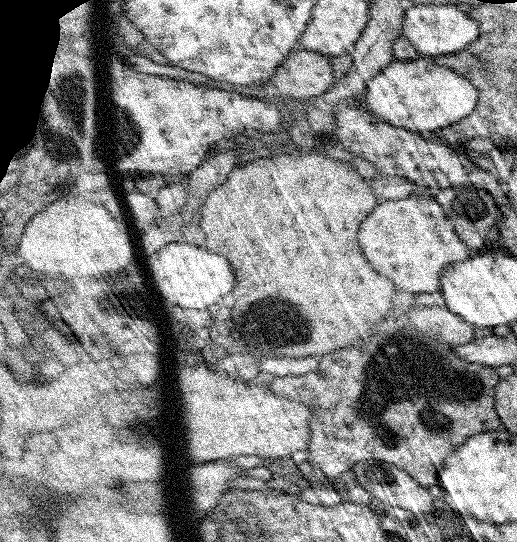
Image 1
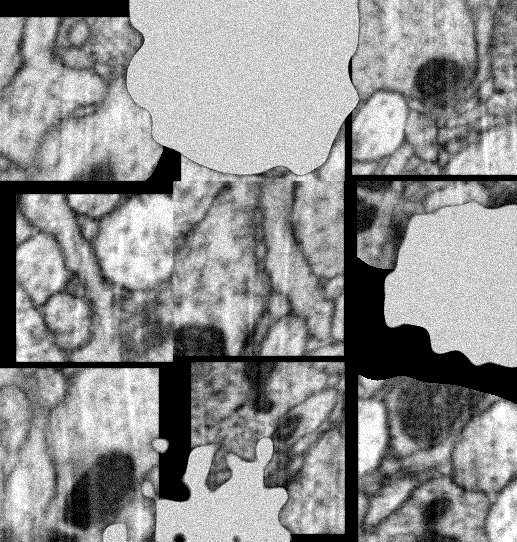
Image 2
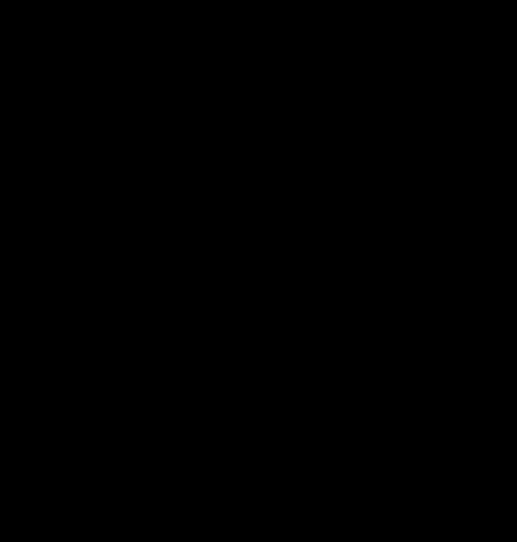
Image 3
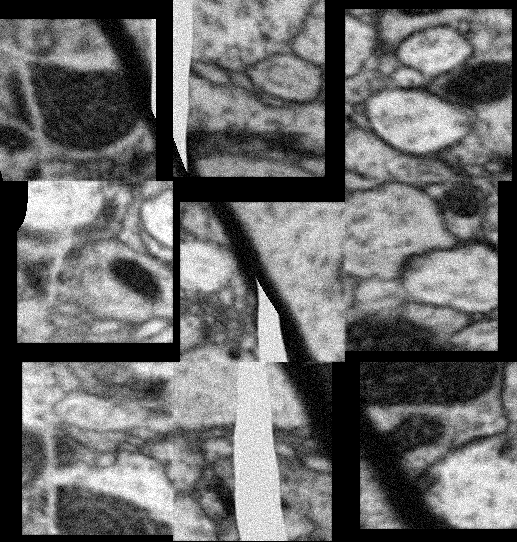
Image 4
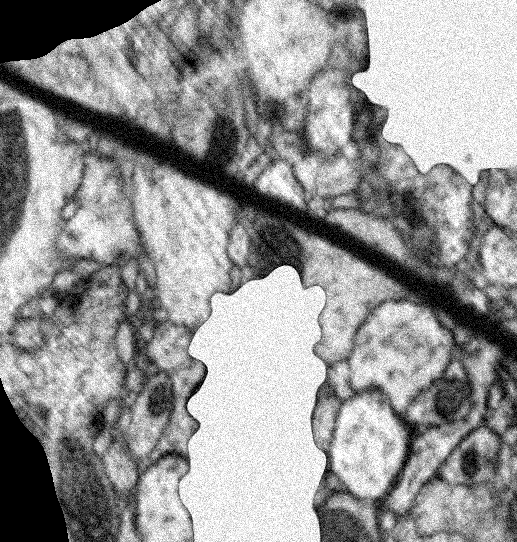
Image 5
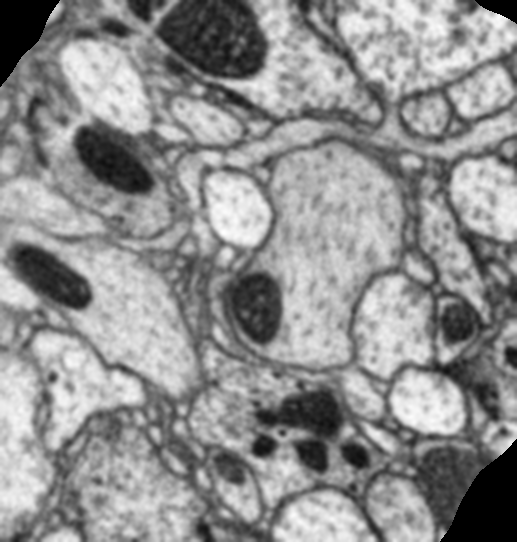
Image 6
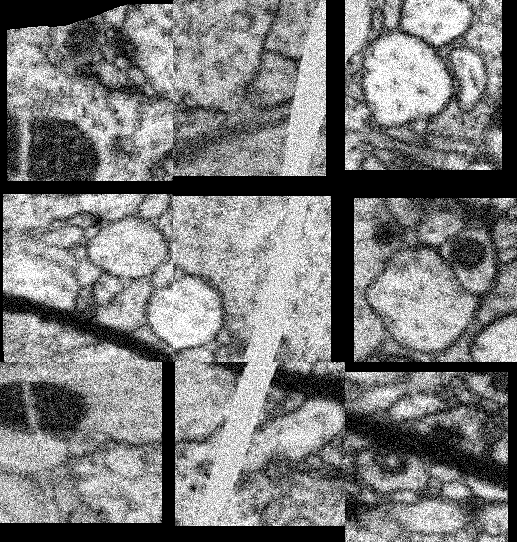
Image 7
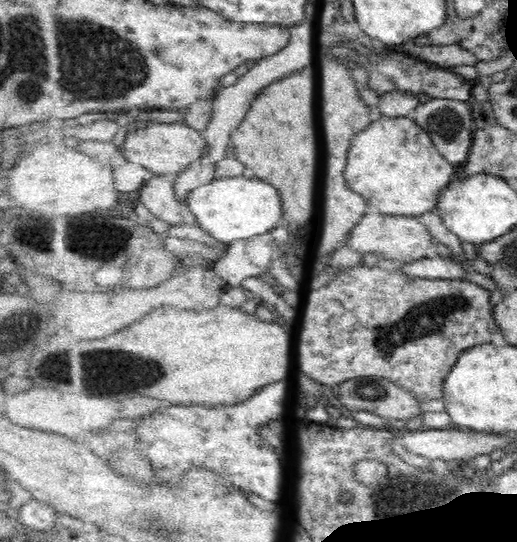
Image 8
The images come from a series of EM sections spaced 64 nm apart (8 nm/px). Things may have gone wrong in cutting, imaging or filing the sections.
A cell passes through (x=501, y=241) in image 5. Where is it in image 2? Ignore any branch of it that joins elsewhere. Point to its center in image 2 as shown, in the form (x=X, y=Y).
(x=68, y=313)

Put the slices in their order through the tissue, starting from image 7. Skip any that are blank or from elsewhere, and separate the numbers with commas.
7, 8, 2, 6, 1, 5, 4

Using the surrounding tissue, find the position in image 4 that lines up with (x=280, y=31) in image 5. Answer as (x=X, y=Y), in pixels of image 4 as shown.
(x=54, y=195)

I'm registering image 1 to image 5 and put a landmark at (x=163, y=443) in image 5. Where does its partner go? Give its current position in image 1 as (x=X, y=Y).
(x=424, y=479)

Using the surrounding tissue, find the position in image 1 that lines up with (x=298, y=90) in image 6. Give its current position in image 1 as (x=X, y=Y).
(x=183, y=136)

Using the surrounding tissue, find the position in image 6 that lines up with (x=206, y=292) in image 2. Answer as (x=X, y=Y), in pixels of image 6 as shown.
(x=293, y=64)

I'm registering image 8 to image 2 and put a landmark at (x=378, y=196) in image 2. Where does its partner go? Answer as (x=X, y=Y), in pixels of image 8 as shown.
(x=56, y=95)

